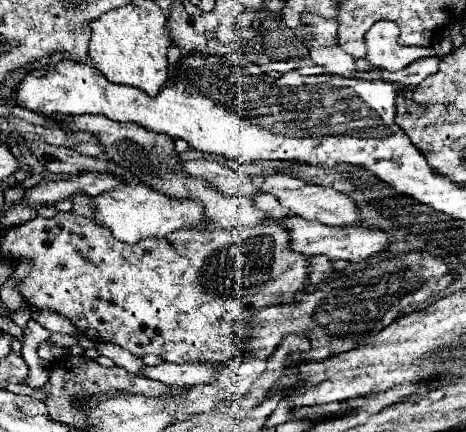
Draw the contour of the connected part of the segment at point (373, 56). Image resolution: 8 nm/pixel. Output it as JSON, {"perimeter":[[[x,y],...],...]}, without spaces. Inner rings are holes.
{"perimeter":[[[378,21],[366,33],[366,59],[374,67],[382,67],[386,71],[402,71],[412,61],[420,57],[432,55],[432,47],[402,47],[394,33],[400,33],[394,21]],[[372,33],[378,33],[372,37]]]}

